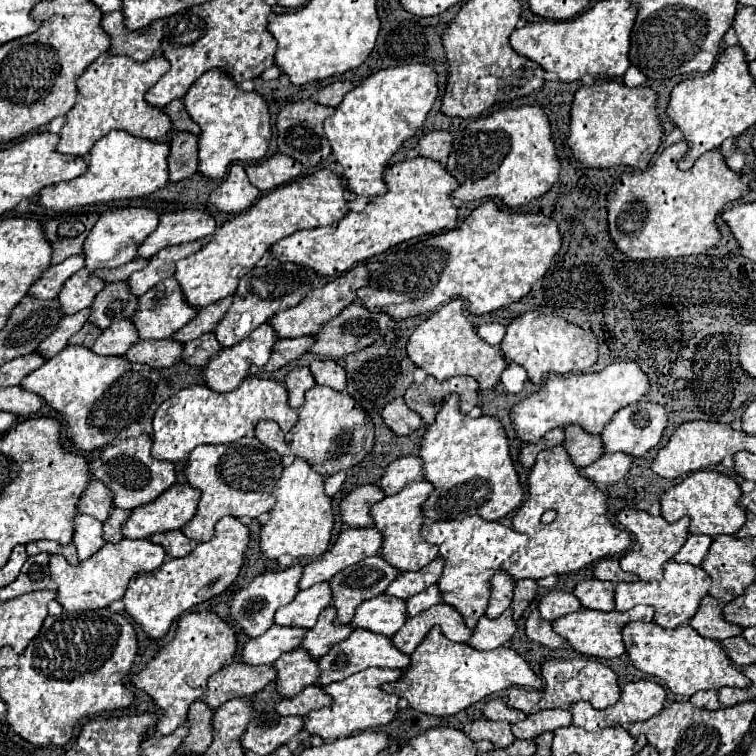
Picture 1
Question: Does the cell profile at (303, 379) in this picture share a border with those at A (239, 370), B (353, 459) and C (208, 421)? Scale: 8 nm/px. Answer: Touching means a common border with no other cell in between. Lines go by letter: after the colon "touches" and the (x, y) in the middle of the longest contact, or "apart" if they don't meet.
A: apart
B: touches (304, 396)
C: touches (287, 399)

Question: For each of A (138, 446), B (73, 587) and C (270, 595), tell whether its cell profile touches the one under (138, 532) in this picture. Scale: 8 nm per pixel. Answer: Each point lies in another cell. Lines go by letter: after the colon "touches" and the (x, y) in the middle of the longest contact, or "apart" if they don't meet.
A: touches (155, 499)
B: touches (136, 538)
C: apart

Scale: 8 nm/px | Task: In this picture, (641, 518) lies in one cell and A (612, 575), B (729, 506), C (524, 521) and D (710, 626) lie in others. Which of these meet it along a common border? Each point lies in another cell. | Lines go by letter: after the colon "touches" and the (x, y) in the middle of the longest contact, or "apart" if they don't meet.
A: touches (627, 571)
B: touches (678, 520)
C: touches (630, 539)
D: apart

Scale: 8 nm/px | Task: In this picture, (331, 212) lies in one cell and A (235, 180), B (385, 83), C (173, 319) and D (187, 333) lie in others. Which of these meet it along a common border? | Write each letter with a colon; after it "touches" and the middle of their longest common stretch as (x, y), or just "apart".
A: touches (250, 206)
B: touches (343, 182)
C: touches (183, 294)
D: touches (215, 302)

